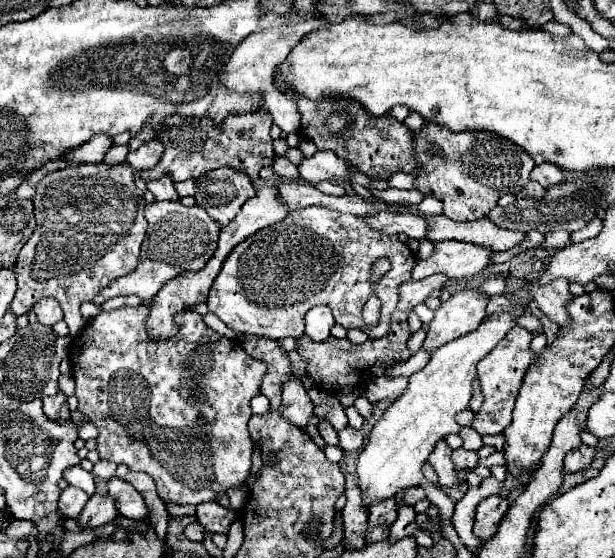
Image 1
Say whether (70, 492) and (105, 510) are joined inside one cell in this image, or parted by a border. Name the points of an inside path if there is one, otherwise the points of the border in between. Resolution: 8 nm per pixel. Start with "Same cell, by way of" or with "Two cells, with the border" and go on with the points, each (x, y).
Two cells, with the border (77, 518), (80, 517), (81, 511), (85, 508), (85, 505), (87, 504), (87, 501), (89, 500), (90, 496)

